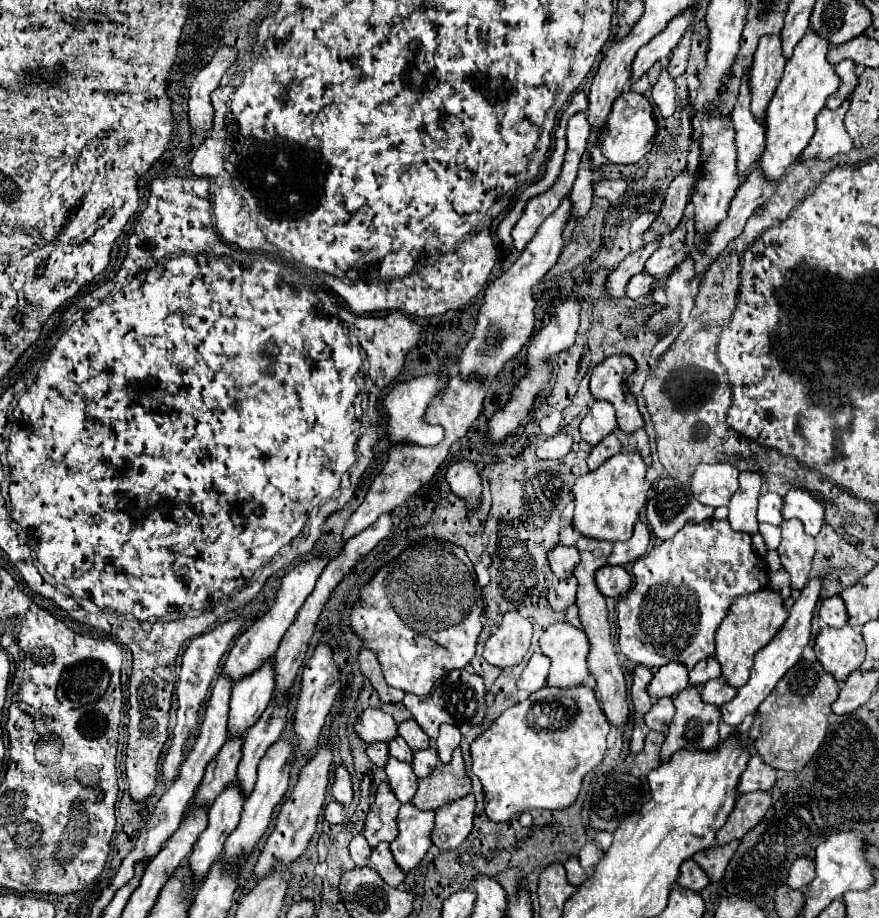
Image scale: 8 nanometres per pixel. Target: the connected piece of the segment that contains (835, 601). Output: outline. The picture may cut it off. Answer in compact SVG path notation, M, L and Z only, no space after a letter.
M833 596L823 602L819 610L819 620L821 620L821 626L831 626L831 628L847 626L849 618L847 618L847 610L841 596Z

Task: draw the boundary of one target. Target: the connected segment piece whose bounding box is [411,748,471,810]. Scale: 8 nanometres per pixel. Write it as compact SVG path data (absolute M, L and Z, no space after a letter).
M457 748L453 752L451 764L439 764L439 768L435 768L435 772L427 780L419 782L419 790L411 804L419 810L435 810L449 802L465 798L469 792L471 780L465 774L461 748Z

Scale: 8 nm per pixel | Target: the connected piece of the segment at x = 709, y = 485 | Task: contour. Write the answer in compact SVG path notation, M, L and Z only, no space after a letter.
M699 464L691 478L691 490L699 502L711 508L727 506L739 488L737 478L739 470L731 464Z

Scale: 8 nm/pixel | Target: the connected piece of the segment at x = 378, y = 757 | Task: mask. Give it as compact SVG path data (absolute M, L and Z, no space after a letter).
M385 742L369 744L369 748L367 748L367 756L371 758L371 762L373 762L373 764L377 764L377 766L385 768L385 764L387 764L387 760L389 760L389 748L387 748L387 744L385 744Z

